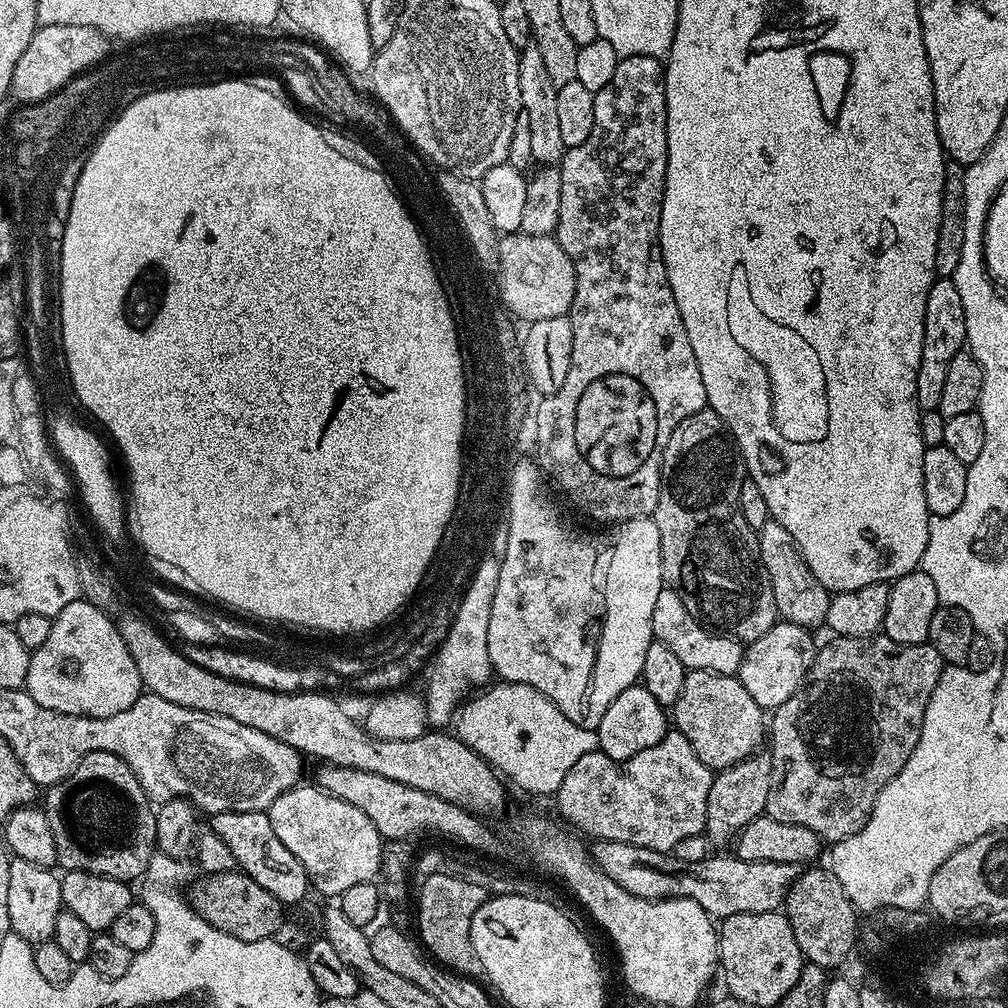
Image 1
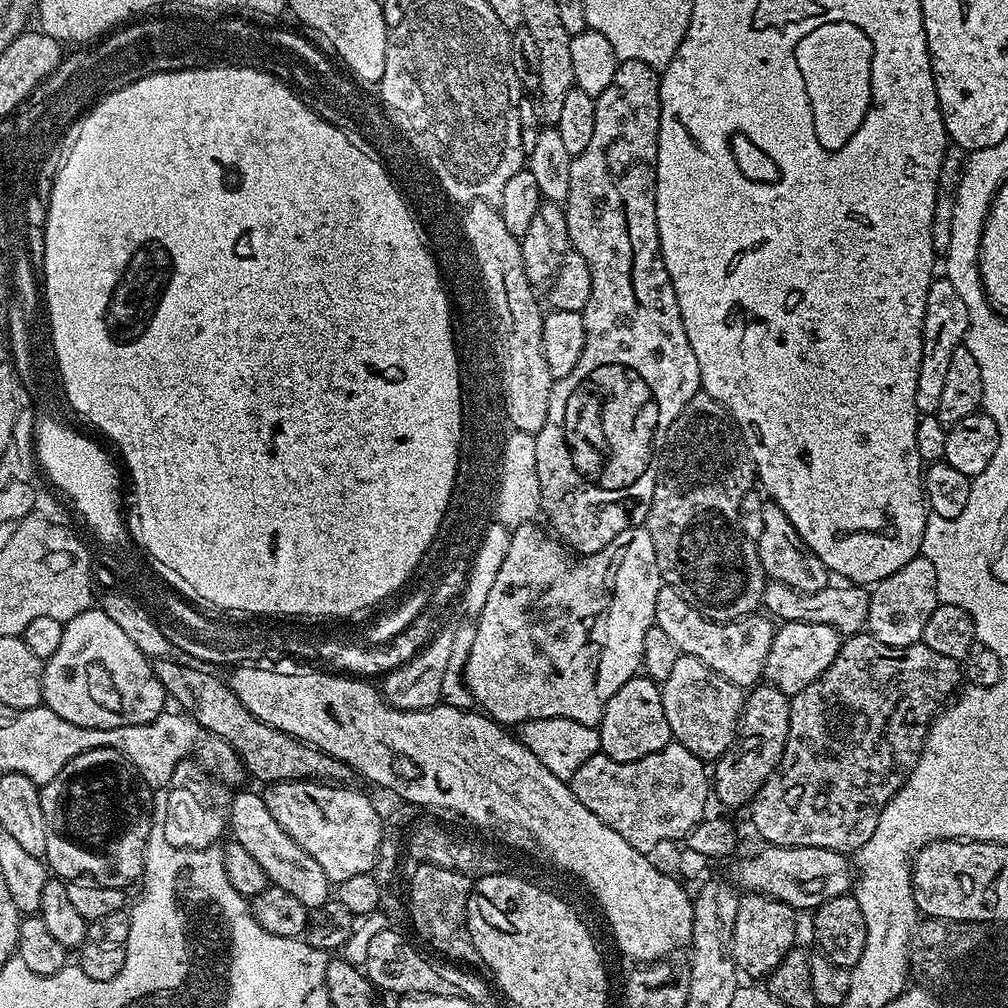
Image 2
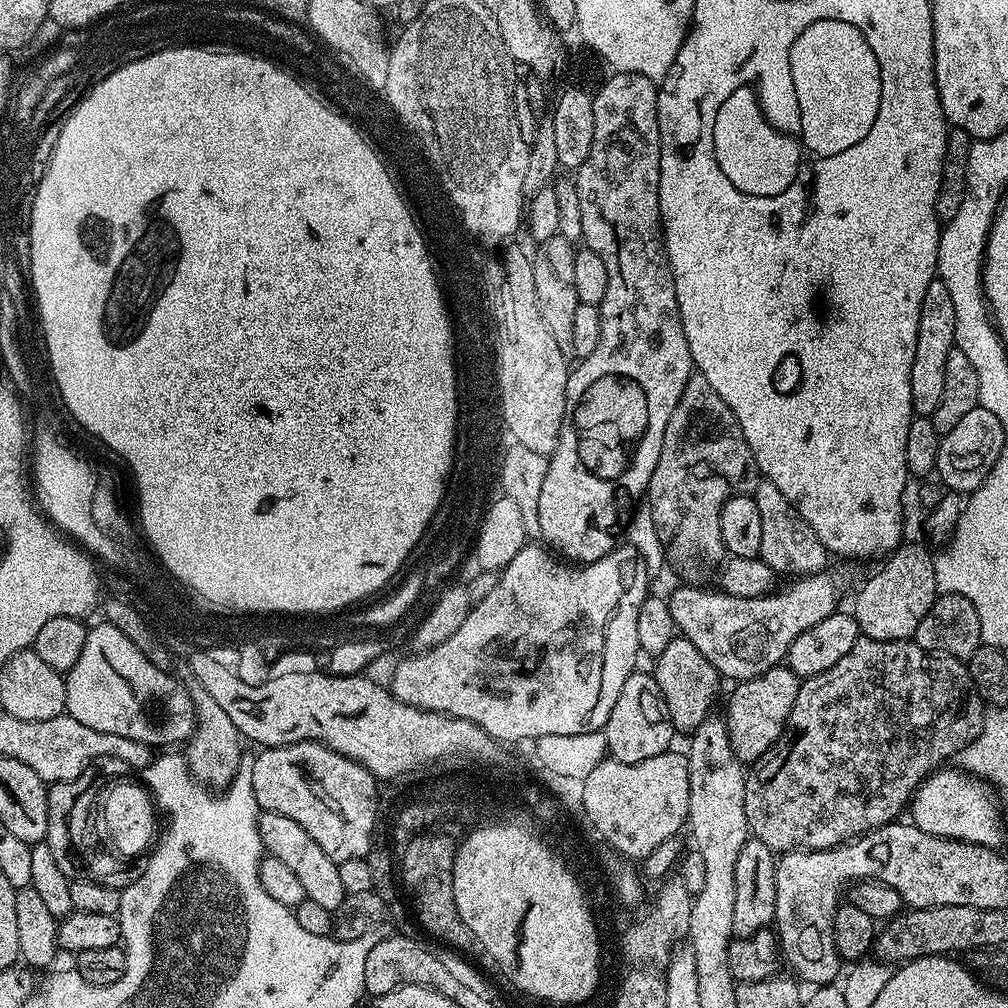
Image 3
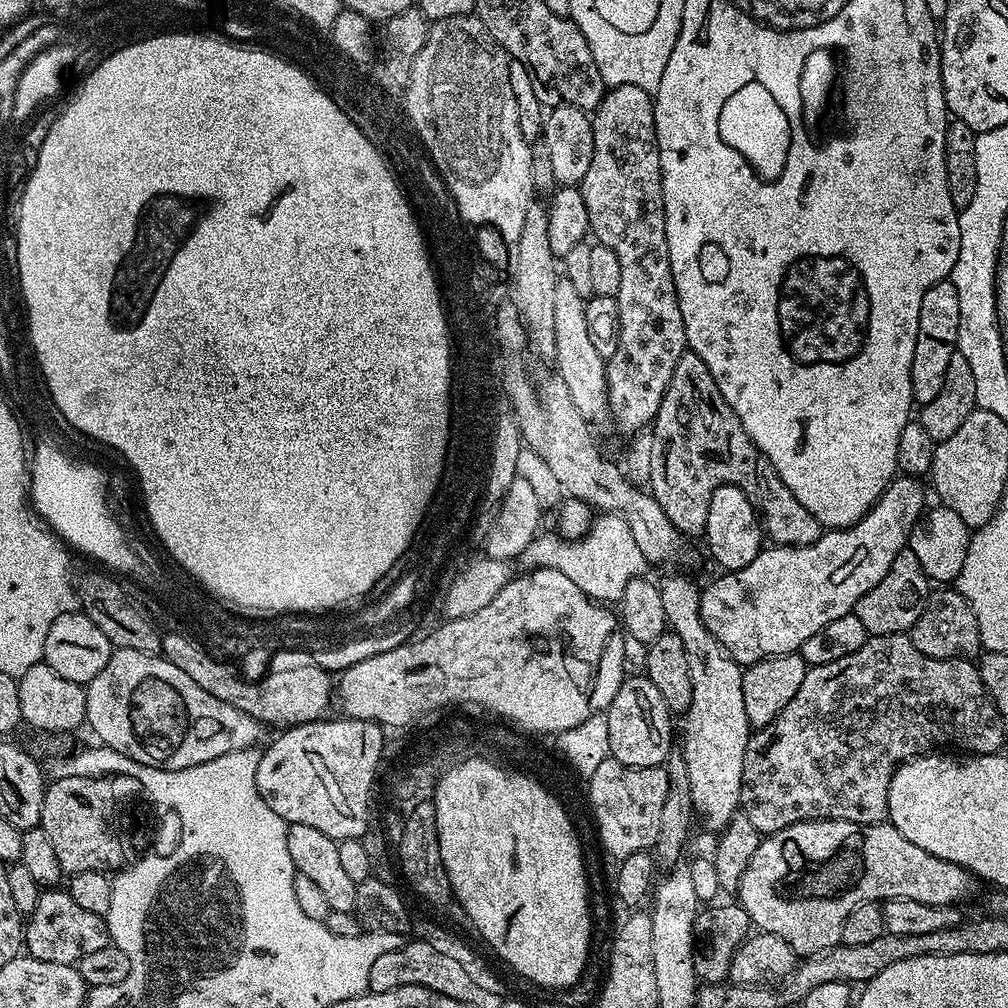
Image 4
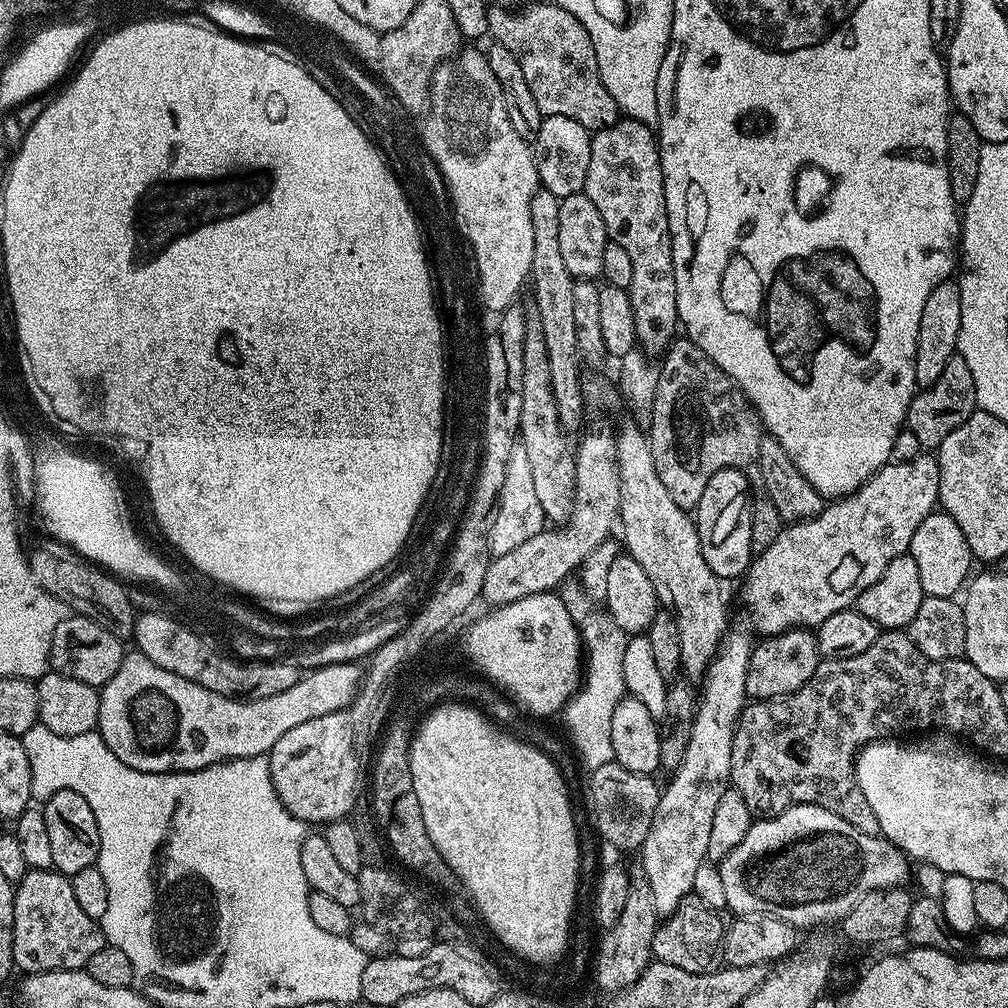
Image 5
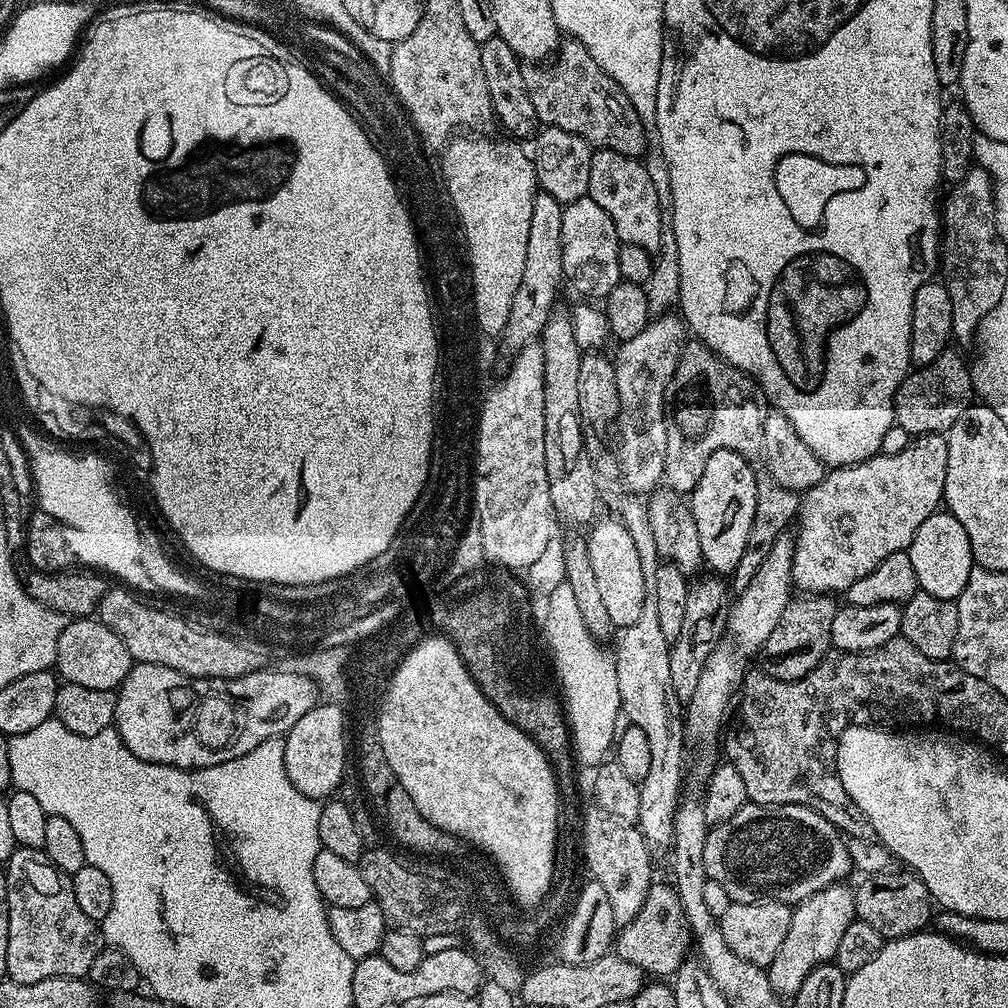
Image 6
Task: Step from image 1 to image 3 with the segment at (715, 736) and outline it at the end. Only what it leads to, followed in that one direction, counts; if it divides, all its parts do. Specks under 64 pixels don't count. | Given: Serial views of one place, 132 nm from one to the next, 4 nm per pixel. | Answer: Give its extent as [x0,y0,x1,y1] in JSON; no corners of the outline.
[654,634,722,734]

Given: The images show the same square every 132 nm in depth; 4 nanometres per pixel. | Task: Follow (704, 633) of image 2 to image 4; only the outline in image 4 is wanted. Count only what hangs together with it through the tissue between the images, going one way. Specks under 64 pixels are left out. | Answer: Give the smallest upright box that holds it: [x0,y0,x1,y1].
[700,475,926,666]

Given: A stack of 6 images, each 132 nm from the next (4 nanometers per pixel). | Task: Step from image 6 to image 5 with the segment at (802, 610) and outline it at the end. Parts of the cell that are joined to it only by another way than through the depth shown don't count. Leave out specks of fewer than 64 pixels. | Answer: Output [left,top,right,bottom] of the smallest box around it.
[745,628,821,700]

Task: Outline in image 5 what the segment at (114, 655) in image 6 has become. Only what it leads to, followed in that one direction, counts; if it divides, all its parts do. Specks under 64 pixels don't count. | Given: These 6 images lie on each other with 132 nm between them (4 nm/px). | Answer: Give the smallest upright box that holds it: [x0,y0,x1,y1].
[50,614,126,688]

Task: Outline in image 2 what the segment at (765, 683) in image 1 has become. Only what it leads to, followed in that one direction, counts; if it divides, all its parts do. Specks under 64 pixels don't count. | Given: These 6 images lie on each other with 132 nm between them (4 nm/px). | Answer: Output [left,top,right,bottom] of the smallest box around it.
[763,622,841,697]

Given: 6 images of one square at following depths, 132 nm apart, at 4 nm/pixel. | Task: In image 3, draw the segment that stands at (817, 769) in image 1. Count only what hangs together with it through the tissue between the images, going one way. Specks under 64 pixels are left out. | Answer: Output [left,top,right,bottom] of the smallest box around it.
[744,634,986,854]

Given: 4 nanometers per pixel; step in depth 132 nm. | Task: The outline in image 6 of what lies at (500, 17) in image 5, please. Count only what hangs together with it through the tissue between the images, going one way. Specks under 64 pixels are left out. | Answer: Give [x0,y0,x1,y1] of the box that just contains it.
[522,38,648,158]

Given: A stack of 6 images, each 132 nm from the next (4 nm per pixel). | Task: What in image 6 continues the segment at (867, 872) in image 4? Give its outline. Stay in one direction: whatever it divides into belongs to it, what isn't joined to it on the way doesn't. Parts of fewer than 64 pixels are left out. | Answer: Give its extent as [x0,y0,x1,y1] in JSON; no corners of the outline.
[702,804,853,906]

